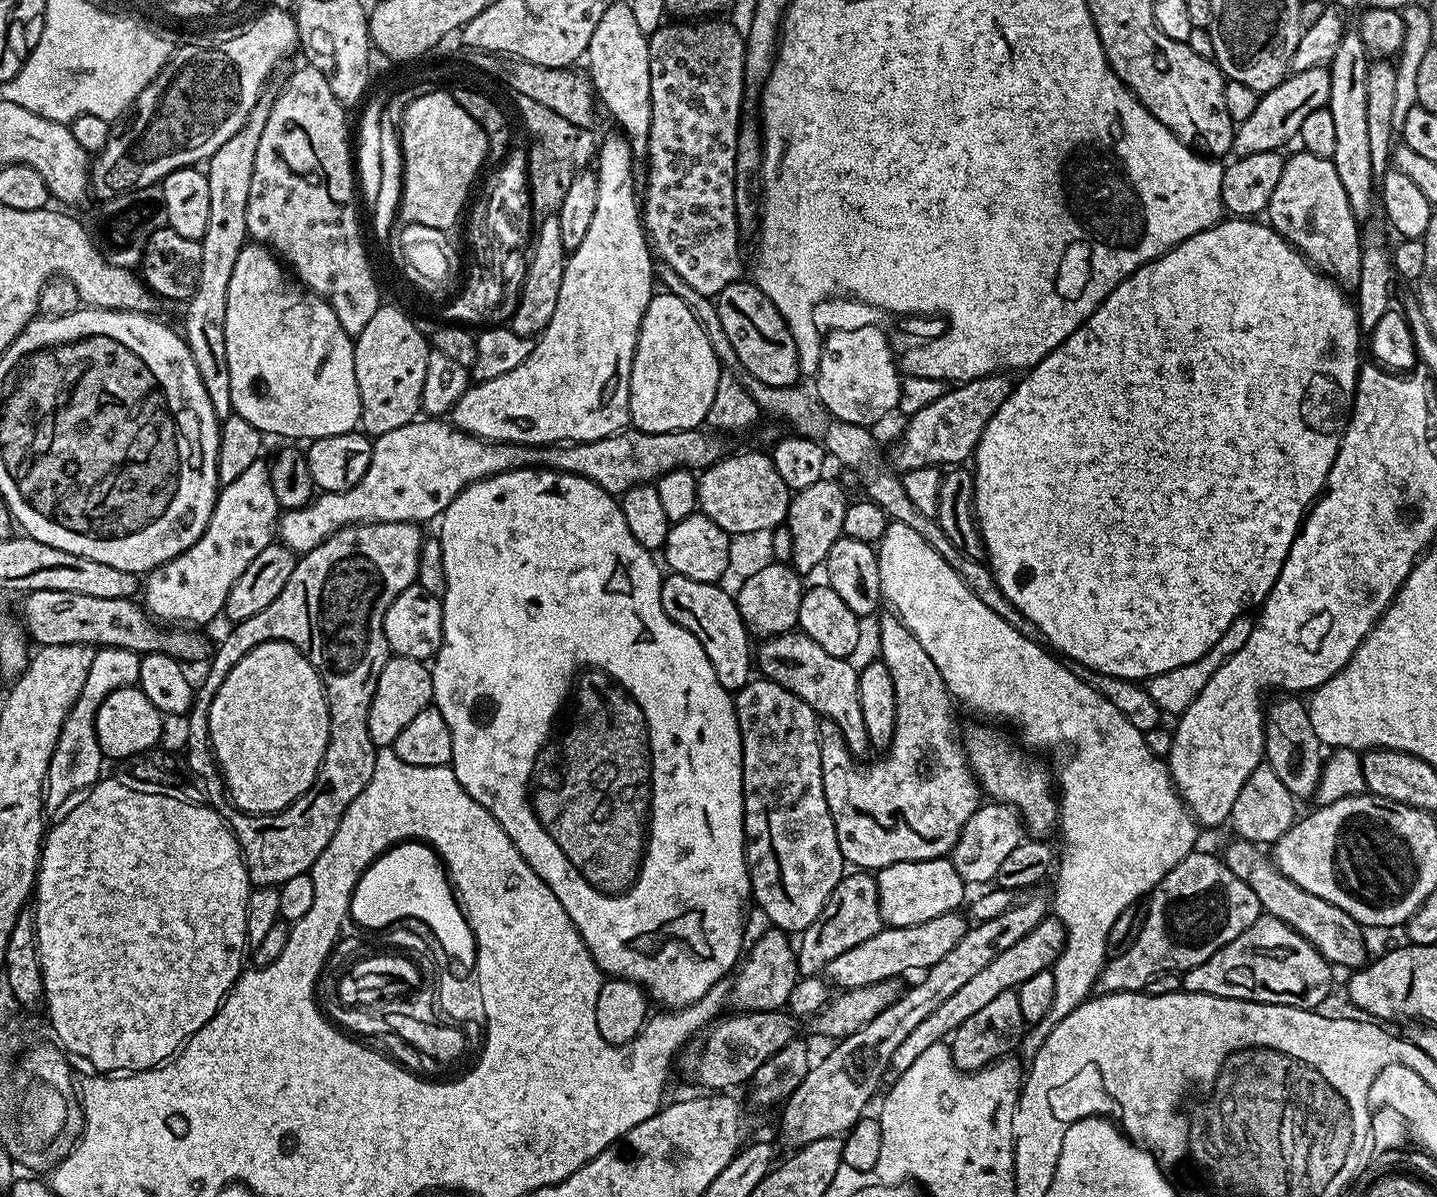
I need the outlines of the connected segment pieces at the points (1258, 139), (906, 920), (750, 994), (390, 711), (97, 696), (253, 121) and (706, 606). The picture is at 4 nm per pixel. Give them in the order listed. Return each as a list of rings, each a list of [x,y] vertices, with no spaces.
[[[1326,66],[1314,67],[1302,72],[1292,72],[1285,76],[1282,83],[1277,88],[1263,93],[1260,96],[1258,106],[1254,106],[1254,114],[1246,118],[1246,122],[1236,125],[1236,133],[1232,139],[1232,152],[1237,157],[1249,156],[1250,154],[1262,154],[1263,152],[1274,152],[1283,149],[1283,144],[1288,144],[1297,139],[1302,130],[1302,122],[1306,115],[1313,110],[1327,107],[1330,96],[1330,70]]]
[[[948,858],[898,862],[879,869],[875,877],[880,913],[885,925],[890,928],[905,928],[930,922],[930,918],[938,918],[938,914],[957,911],[966,891],[963,878],[958,870],[954,870],[952,861]]]
[[[769,927],[752,944],[752,949],[747,949],[738,971],[735,973],[736,981],[730,984],[730,1004],[733,1009],[741,1012],[774,1012],[783,1009],[790,998],[790,990],[794,990],[798,973],[796,971],[796,948],[790,941],[789,933],[780,931],[779,928]]]
[[[393,655],[389,658],[386,666],[382,666],[382,674],[378,674],[376,689],[368,707],[369,734],[377,749],[391,746],[400,731],[432,703],[432,673],[429,665],[409,656]]]
[[[96,648],[94,662],[90,662],[90,674],[86,674],[86,683],[82,685],[82,694],[78,694],[78,702],[74,702],[74,706],[69,710],[66,722],[62,726],[62,734],[58,734],[58,746],[54,746],[54,754],[50,758],[48,779],[44,785],[45,809],[63,809],[73,799],[71,796],[75,792],[83,793],[101,779],[100,767],[106,764],[106,757],[98,746],[98,706],[102,706],[102,702],[114,690],[133,687],[139,681],[141,659],[141,653],[130,650]]]
[[[265,94],[261,96],[260,101],[254,106],[254,110],[250,110],[247,122],[242,126],[242,130],[238,130],[238,134],[234,134],[234,138],[230,138],[230,142],[226,142],[226,146],[218,146],[218,150],[212,155],[206,162],[206,175],[210,182],[210,222],[206,222],[206,234],[200,239],[200,245],[202,246],[202,270],[200,271],[198,278],[198,286],[194,290],[192,297],[187,300],[186,307],[188,308],[184,312],[184,328],[182,327],[182,335],[186,343],[188,343],[188,349],[190,354],[194,358],[194,366],[198,366],[198,374],[202,378],[202,386],[206,386],[206,394],[210,394],[210,406],[214,406],[216,411],[216,419],[224,421],[227,416],[233,415],[232,411],[232,399],[230,398],[230,365],[226,363],[226,294],[230,290],[230,274],[234,274],[234,262],[238,262],[238,254],[242,249],[246,241],[249,239],[248,227],[246,226],[246,206],[250,202],[250,178],[254,174],[254,154],[258,154],[258,138],[262,138],[262,130],[266,126],[266,118],[270,118],[270,110],[272,109],[273,97]]]
[[[668,574],[660,581],[660,601],[662,610],[666,610],[675,624],[698,638],[702,650],[706,650],[706,658],[710,658],[710,666],[714,666],[718,682],[722,682],[728,692],[735,694],[753,679],[754,644],[752,648],[753,641],[742,622],[742,614],[738,614],[733,593],[720,587],[724,586],[719,583],[694,582],[694,578]]]

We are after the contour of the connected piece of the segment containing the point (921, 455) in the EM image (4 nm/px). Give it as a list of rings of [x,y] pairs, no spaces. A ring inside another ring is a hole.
[[[997,374],[957,383],[949,387],[938,402],[930,402],[930,406],[918,410],[918,414],[907,417],[905,430],[898,440],[900,453],[896,456],[896,464],[900,467],[899,471],[905,473],[915,468],[960,466],[971,461],[982,438],[982,430],[986,430],[986,422],[994,418],[994,410],[998,410],[998,406],[1002,406],[1012,393],[1013,381],[1008,379],[1007,375]]]

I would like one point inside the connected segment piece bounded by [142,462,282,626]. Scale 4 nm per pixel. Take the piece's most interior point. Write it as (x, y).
(191, 589)

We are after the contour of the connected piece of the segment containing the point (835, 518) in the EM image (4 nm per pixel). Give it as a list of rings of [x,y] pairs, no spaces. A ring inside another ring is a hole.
[[[831,478],[814,482],[814,486],[799,489],[788,503],[788,519],[786,527],[790,530],[792,543],[793,568],[801,574],[812,572],[823,565],[830,554],[830,546],[842,535],[842,518],[846,518],[846,510],[850,503],[850,496],[844,493],[840,484],[835,484]]]

